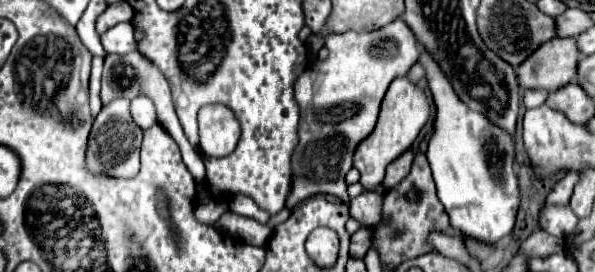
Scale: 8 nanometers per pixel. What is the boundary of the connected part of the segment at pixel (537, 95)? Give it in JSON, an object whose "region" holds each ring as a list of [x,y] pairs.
{"region":[[[526,90],[524,92],[524,104],[526,108],[536,108],[536,106],[542,106],[548,98],[548,92],[546,90]]]}

